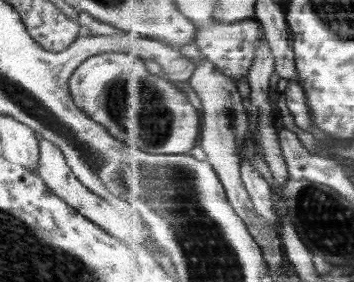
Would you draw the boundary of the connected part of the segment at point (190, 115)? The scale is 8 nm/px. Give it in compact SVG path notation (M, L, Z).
M108 52L93 55L72 73L69 80L69 91L74 104L92 120L104 126L115 139L122 141L127 147L150 149L150 153L188 154L198 145L200 139L200 113L196 105L190 103L190 97L159 73L150 73L155 67L141 55L133 56L124 52Z

